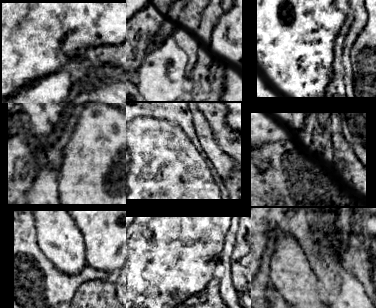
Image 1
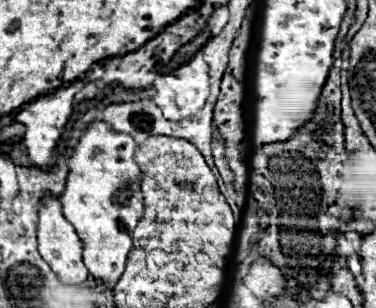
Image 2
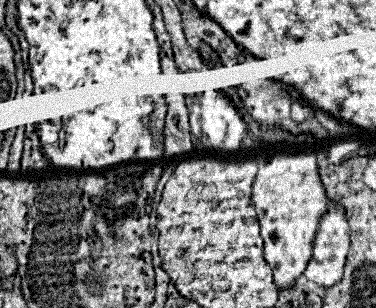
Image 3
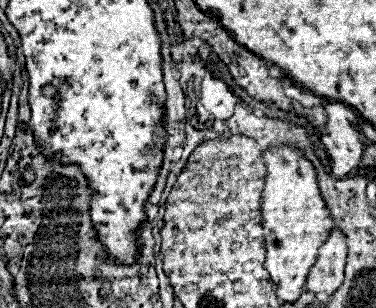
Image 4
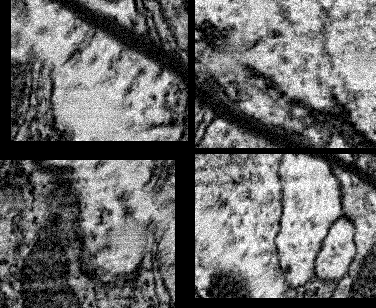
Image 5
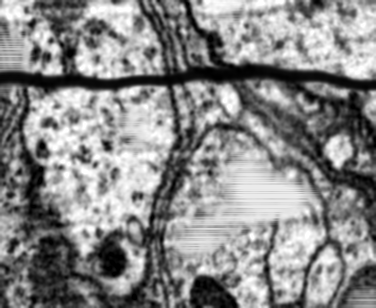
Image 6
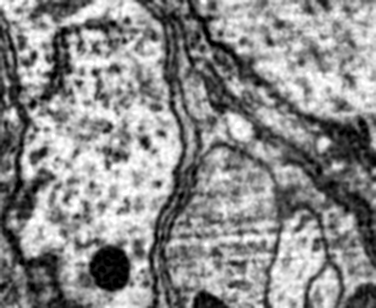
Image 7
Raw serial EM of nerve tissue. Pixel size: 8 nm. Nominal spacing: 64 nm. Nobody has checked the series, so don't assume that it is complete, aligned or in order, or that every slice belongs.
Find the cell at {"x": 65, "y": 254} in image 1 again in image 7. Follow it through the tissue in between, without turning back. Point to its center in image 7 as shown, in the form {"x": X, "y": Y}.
{"x": 324, "y": 293}

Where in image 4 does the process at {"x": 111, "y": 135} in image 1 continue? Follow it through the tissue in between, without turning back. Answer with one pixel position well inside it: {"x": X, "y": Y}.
{"x": 296, "y": 222}

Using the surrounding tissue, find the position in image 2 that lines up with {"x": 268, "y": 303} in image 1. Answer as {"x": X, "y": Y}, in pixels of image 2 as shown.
{"x": 240, "y": 304}

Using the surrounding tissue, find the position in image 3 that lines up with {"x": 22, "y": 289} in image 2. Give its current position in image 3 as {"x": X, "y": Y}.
{"x": 370, "y": 288}

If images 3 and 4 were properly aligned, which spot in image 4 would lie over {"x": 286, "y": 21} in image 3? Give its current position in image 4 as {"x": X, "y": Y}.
{"x": 284, "y": 13}

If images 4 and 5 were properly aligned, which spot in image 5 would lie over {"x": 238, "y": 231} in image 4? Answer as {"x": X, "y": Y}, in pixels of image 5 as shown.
{"x": 249, "y": 203}

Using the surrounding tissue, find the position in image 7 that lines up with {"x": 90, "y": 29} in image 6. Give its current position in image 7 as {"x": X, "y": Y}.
{"x": 89, "y": 19}

